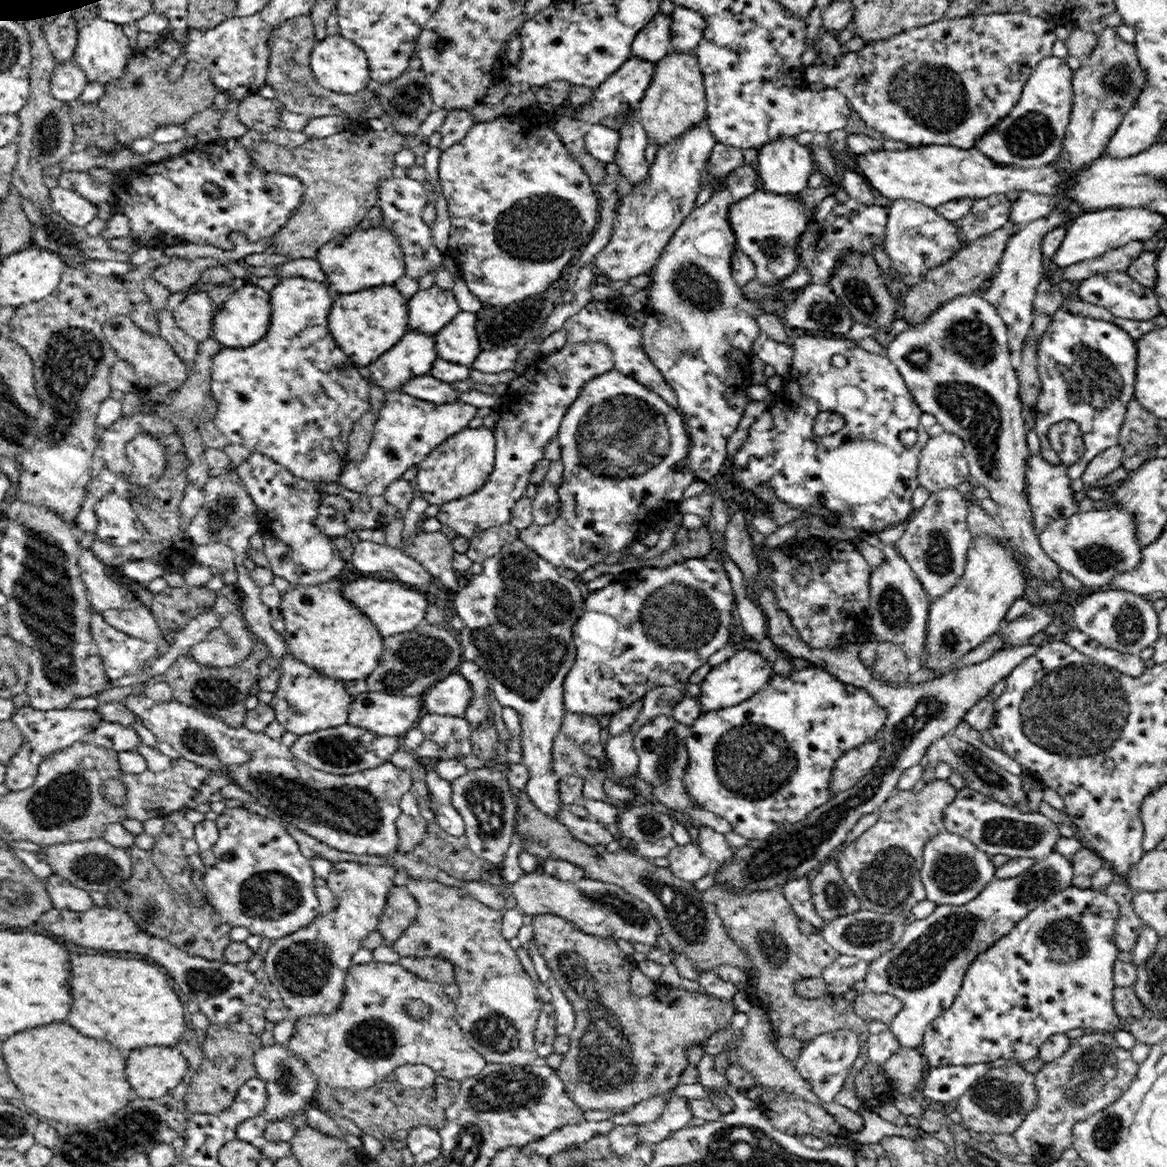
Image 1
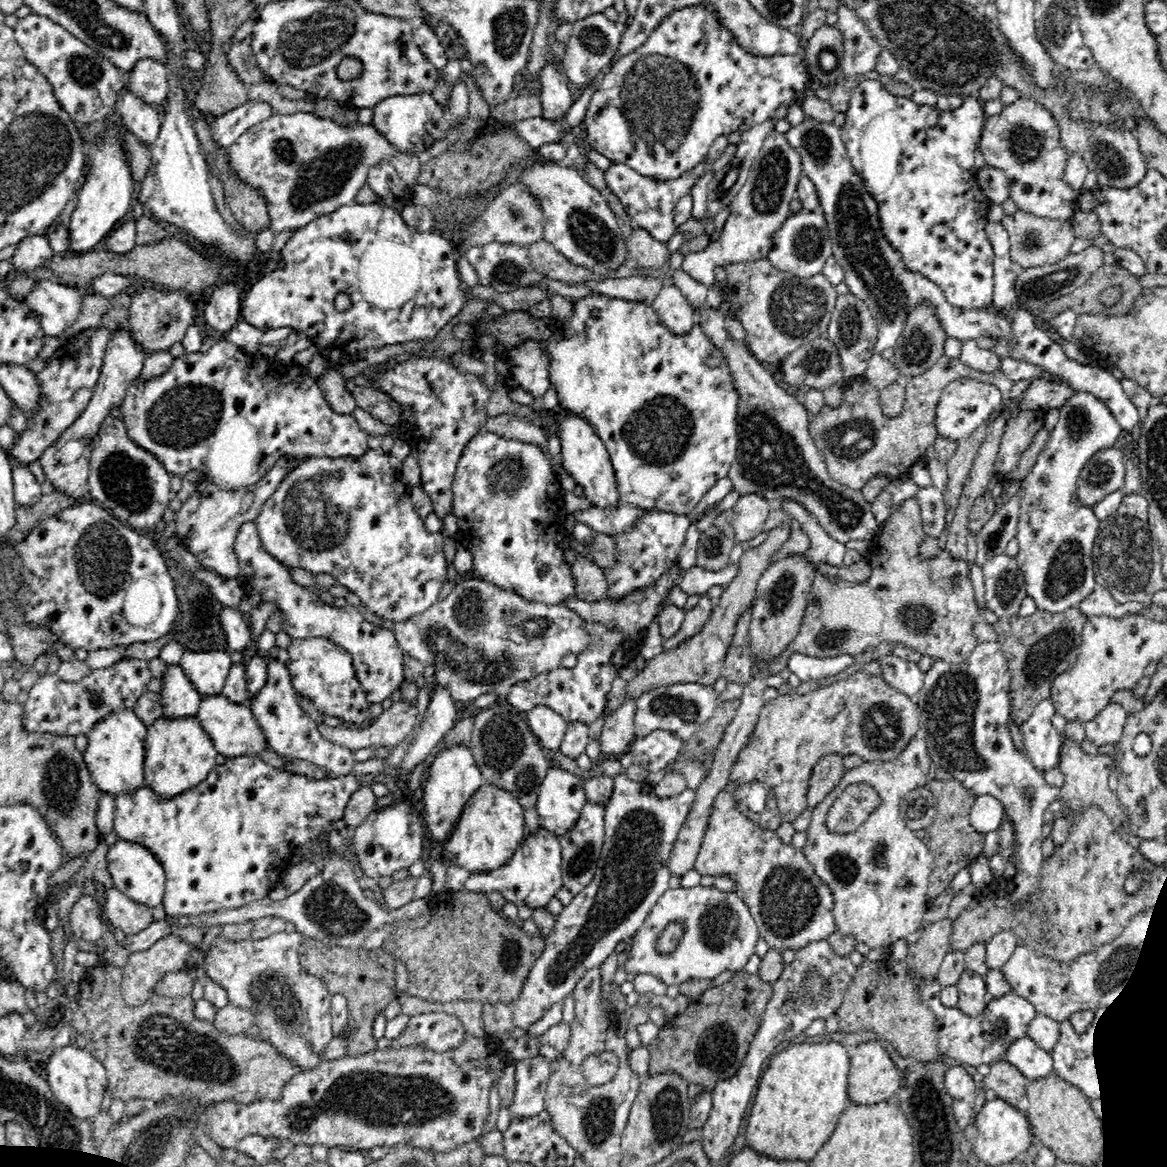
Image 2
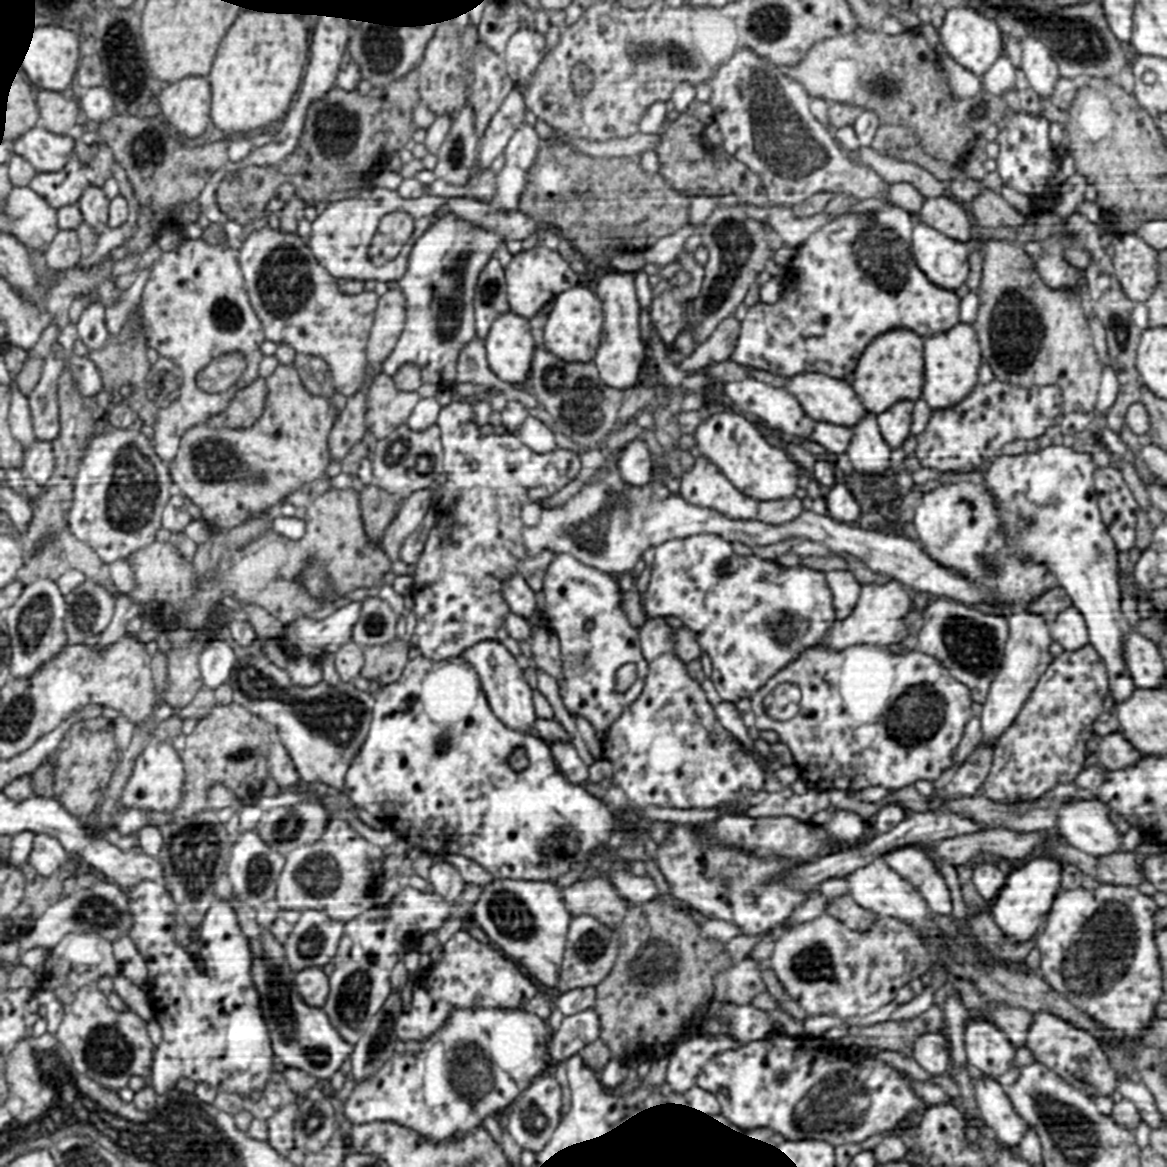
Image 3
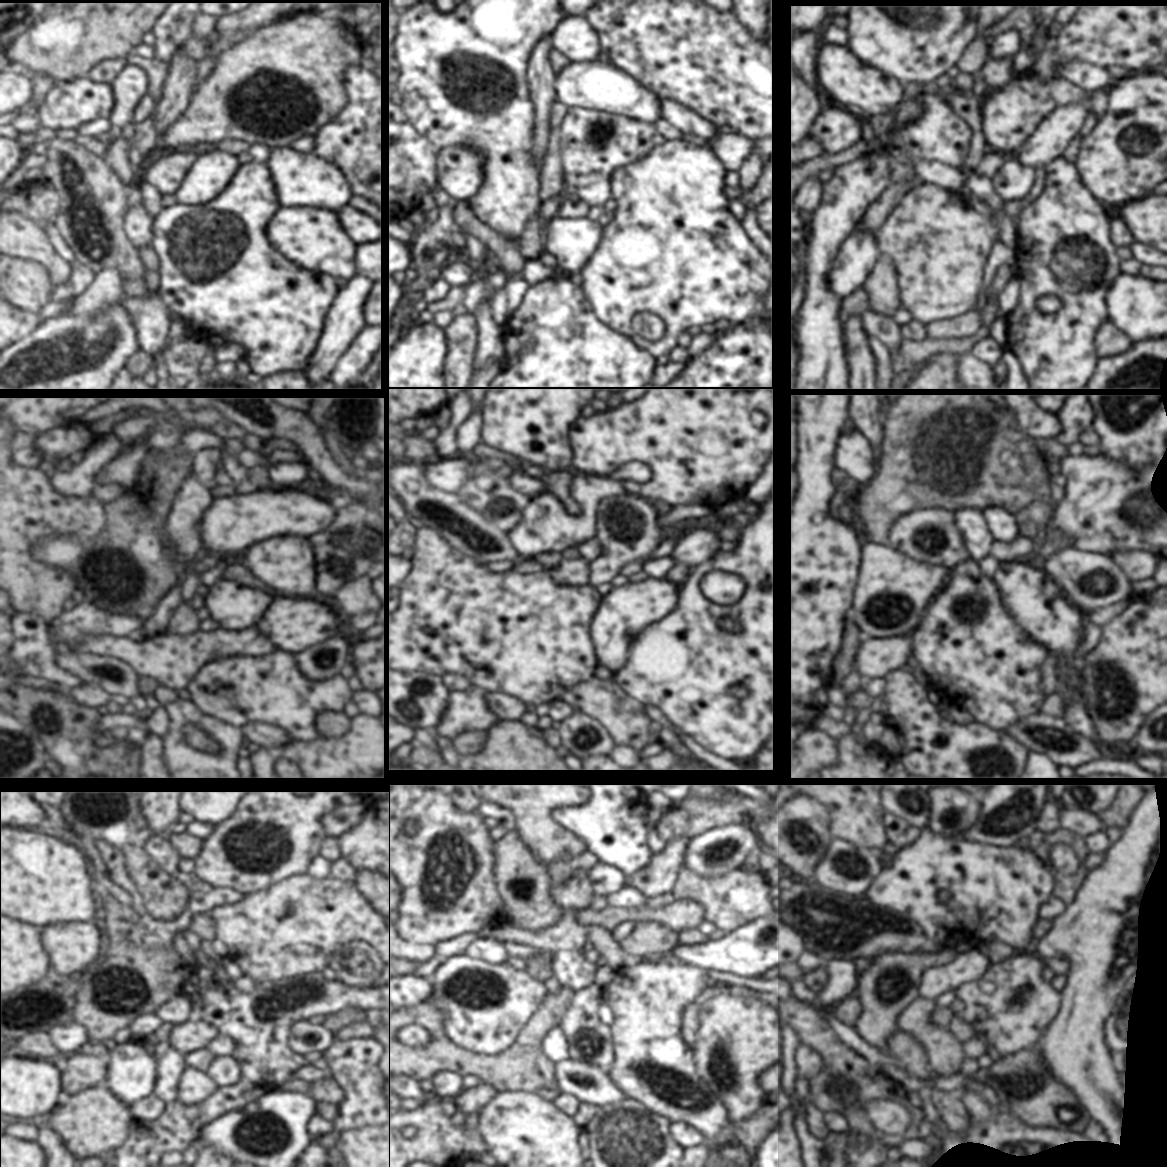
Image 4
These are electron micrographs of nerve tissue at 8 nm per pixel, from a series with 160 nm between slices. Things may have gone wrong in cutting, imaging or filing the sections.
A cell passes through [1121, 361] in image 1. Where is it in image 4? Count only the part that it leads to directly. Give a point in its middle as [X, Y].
[1065, 240]

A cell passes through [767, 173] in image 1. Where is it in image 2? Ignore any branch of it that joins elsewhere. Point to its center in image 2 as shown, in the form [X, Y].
[56, 305]

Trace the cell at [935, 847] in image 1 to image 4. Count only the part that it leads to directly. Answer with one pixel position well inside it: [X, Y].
[902, 797]

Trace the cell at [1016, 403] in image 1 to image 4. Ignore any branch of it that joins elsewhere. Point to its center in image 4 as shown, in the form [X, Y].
[941, 247]

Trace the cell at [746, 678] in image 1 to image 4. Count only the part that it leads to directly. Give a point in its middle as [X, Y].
[625, 611]

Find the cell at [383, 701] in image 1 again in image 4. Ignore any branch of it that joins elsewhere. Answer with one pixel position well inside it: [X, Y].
[292, 624]

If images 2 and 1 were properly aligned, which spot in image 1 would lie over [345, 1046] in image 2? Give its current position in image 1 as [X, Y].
[95, 545]

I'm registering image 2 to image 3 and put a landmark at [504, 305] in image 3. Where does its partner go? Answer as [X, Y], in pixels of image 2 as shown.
[568, 859]

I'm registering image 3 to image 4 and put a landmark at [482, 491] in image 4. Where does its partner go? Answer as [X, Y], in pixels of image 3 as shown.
[615, 522]

